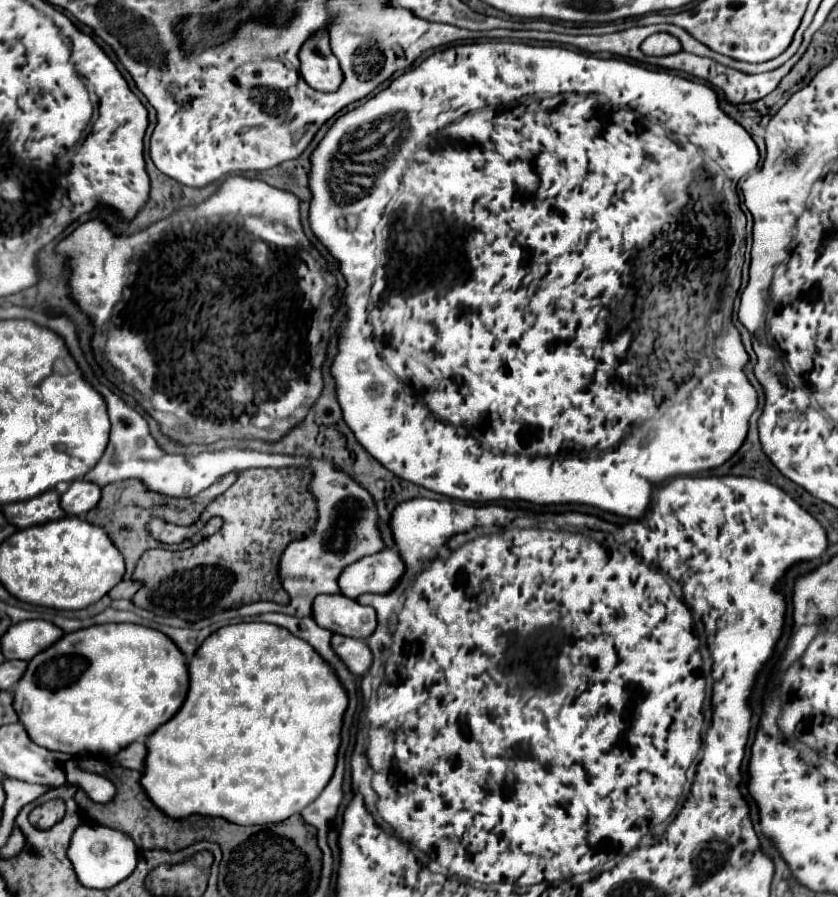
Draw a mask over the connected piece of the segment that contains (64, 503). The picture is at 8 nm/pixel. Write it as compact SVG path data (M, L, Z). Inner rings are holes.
M73 481L69 491L61 495L61 507L67 515L85 515L101 499L101 487L89 481Z

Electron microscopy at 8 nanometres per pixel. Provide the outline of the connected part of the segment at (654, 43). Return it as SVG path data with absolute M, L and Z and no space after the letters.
M655 33L641 43L641 51L645 55L655 55L655 57L673 55L675 51L681 51L681 43L669 33Z

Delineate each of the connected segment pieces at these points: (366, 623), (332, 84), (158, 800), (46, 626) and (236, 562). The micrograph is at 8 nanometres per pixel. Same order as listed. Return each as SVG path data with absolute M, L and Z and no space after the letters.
M317 595L313 601L313 619L321 627L355 639L367 639L375 627L375 609L359 605L345 595Z
M319 33L305 43L299 53L301 73L305 81L323 93L337 91L343 81L343 71L339 67L339 59L331 53L329 35Z
M237 623L237 625L225 625L217 631L213 631L199 651L189 661L189 693L183 703L183 707L177 711L175 717L171 717L155 735L147 737L147 767L141 777L141 787L147 791L147 797L171 819L183 819L189 815L207 815L207 817L223 817L229 823L239 825L265 825L265 823L279 823L287 817L299 813L303 807L307 807L323 787L329 783L335 761L337 761L337 749L341 743L341 719L347 709L347 693L339 679L335 677L335 671L319 655L315 655L313 647L307 647L303 639L295 639L287 629L275 627L269 623Z
M23 621L15 627L9 627L7 633L3 633L1 651L5 659L23 659L29 661L39 651L47 649L51 643L55 643L63 631L55 627L49 621Z
M249 469L243 471L237 481L219 495L219 511L225 521L219 533L203 539L201 543L183 551L149 549L139 559L133 579L141 583L141 589L133 595L133 605L153 611L161 617L181 617L185 621L199 621L211 617L213 613L235 609L255 601L275 601L281 605L289 603L289 595L279 581L279 557L285 547L301 537L309 535L317 521L317 507L313 495L307 491L311 475L305 469Z

